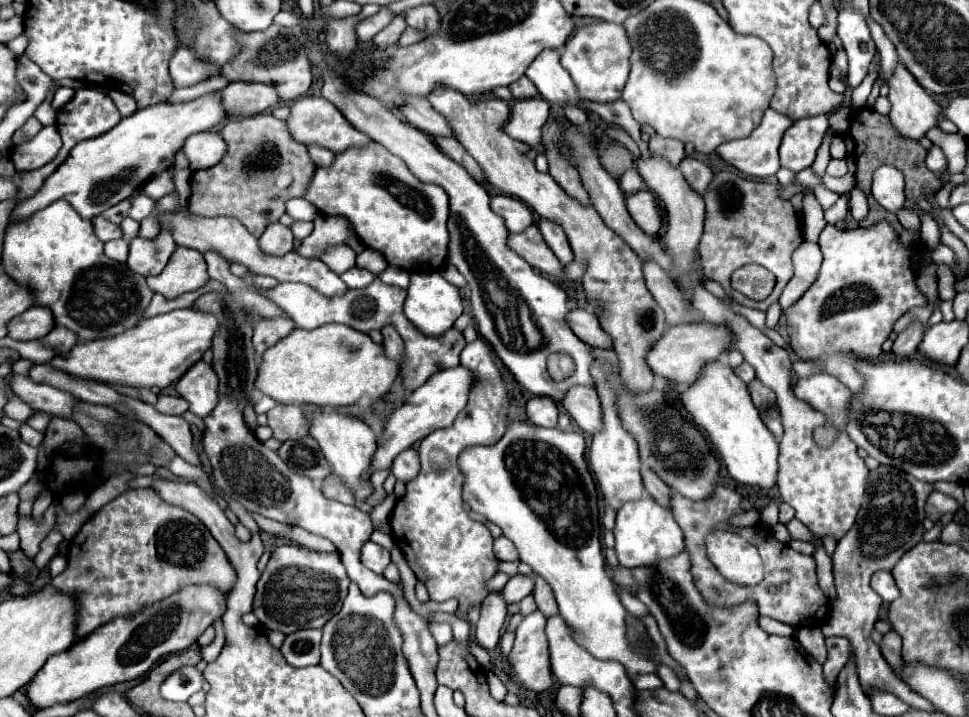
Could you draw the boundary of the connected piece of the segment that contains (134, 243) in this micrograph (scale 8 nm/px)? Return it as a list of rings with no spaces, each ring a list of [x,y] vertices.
[[[160,231],[160,235],[156,239],[142,239],[142,237],[134,237],[130,241],[130,251],[128,251],[128,269],[132,269],[134,273],[140,273],[142,277],[148,275],[158,275],[170,255],[176,251],[176,243],[172,239],[172,235],[168,231]]]

